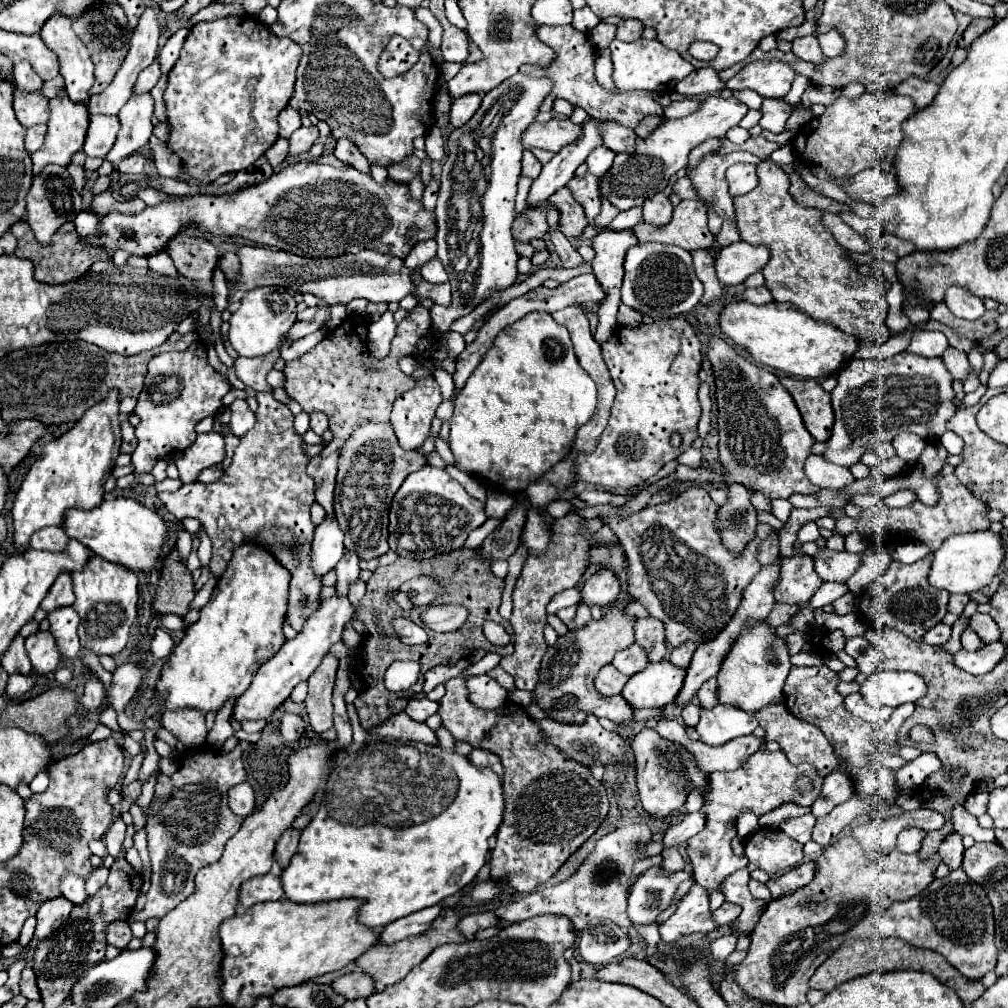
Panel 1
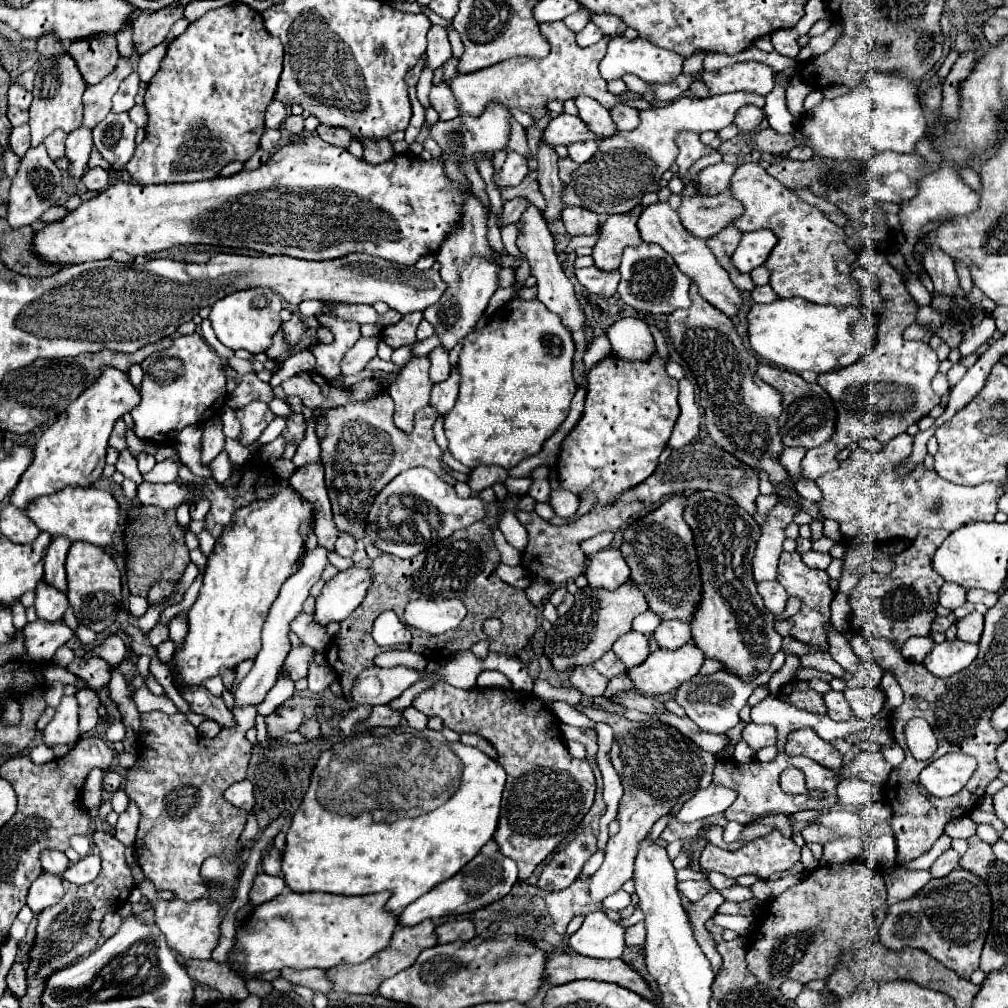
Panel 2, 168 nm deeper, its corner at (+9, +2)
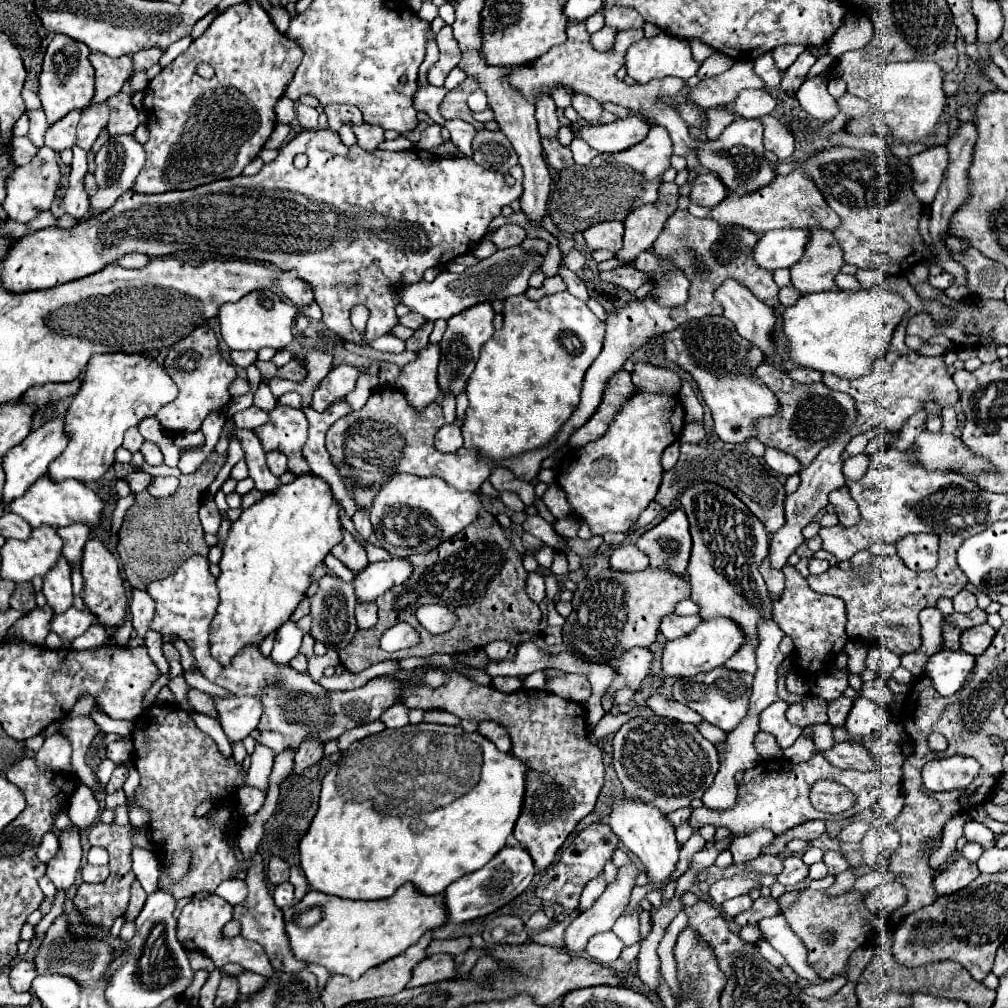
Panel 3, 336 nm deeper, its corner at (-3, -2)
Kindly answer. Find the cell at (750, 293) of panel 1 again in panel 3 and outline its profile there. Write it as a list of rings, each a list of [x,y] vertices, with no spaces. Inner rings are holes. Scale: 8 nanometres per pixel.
[[[786,286],[786,288],[780,290],[778,298],[780,298],[780,304],[782,304],[782,306],[792,306],[792,304],[800,298],[800,292],[794,290],[792,286]]]

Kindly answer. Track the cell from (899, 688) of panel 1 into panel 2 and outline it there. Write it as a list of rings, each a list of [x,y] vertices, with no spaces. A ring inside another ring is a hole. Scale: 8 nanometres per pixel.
[[[846,688],[844,698],[848,700],[852,714],[856,718],[868,720],[876,716],[884,708],[884,694],[880,688],[866,690],[866,688]]]

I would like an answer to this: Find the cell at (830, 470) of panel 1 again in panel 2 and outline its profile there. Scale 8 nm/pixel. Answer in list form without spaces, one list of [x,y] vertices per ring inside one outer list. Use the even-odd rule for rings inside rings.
[[[904,432],[892,438],[880,452],[856,448],[838,470],[816,480],[824,492],[820,512],[838,522],[842,538],[844,542],[850,542],[850,546],[867,541],[884,542],[885,545],[889,540],[898,538],[914,540],[922,528],[944,528],[954,532],[970,522],[994,520],[998,500],[1006,492],[1002,482],[984,482],[972,488],[964,486],[964,490],[960,490],[960,486],[940,478],[934,470],[924,468],[924,464],[918,464],[908,474],[898,474],[898,466],[910,458],[912,440],[914,438]]]

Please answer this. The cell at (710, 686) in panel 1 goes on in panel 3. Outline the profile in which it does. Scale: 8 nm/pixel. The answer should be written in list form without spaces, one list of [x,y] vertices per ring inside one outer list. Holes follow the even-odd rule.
[[[748,642],[744,646],[740,646],[740,650],[724,664],[728,670],[738,670],[738,672],[748,672],[754,674],[756,672],[756,652],[754,652],[754,642]]]

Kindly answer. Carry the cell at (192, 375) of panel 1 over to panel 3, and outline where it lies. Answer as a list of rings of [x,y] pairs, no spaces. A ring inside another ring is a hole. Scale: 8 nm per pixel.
[[[200,326],[190,336],[174,344],[164,360],[164,368],[180,390],[178,398],[160,408],[156,414],[156,420],[166,432],[196,432],[210,412],[224,410],[224,406],[232,400],[228,388],[236,380],[236,370],[222,358],[218,340],[210,326]]]

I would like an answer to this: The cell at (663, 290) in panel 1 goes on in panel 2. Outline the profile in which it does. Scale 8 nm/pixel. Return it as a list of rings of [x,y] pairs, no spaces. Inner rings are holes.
[[[642,242],[640,246],[628,246],[622,254],[620,274],[622,274],[622,280],[618,284],[620,298],[628,306],[632,306],[640,312],[670,314],[678,308],[688,308],[692,304],[692,300],[688,296],[692,282],[688,278],[684,278],[684,274],[676,266],[676,262],[672,260],[672,256],[656,244]]]

